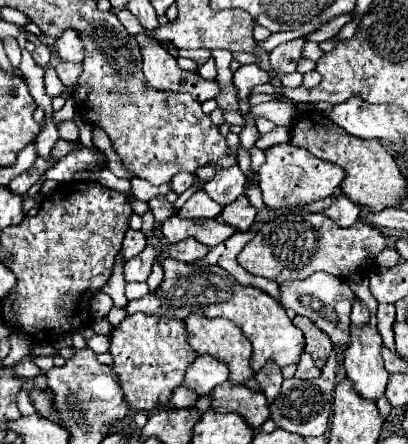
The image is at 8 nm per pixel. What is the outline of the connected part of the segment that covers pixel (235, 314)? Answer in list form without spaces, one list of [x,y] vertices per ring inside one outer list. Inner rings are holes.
[[[172,258],[162,260],[164,268],[164,282],[162,286],[146,294],[140,300],[128,302],[126,310],[128,314],[144,312],[144,314],[164,314],[170,312],[170,318],[180,318],[184,320],[188,314],[198,312],[204,314],[206,318],[228,318],[234,324],[238,324],[244,332],[244,336],[252,344],[252,370],[258,372],[266,362],[276,362],[280,368],[288,364],[298,364],[300,354],[304,350],[304,334],[300,328],[296,328],[290,318],[286,316],[286,310],[280,308],[280,304],[268,296],[266,292],[250,286],[242,286],[240,282],[230,282],[228,272],[222,270],[220,266],[206,266],[198,268],[186,262],[178,262]],[[212,302],[212,304],[208,304]]]

